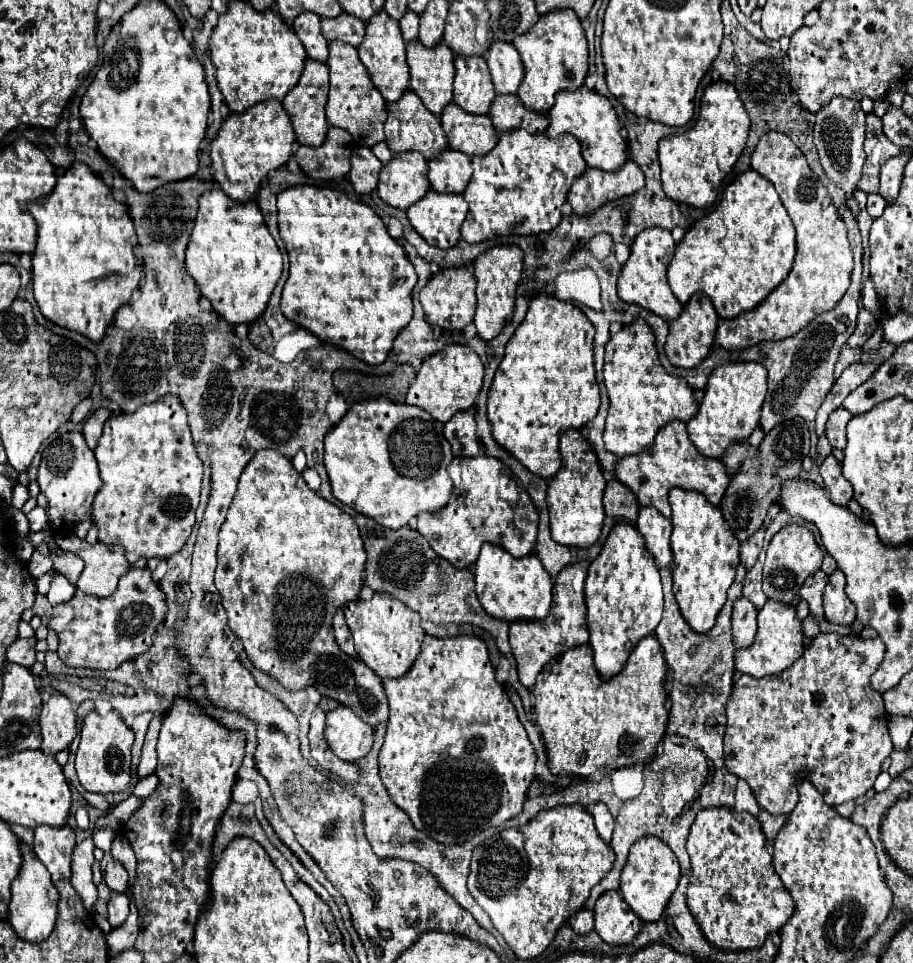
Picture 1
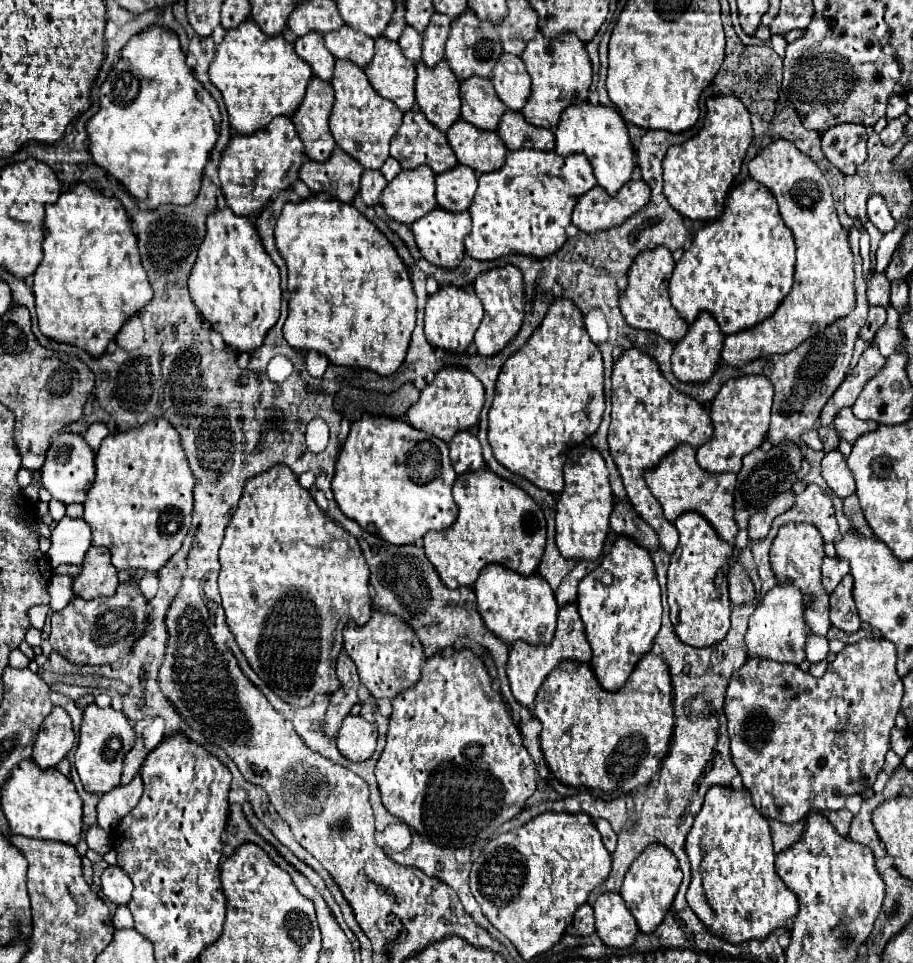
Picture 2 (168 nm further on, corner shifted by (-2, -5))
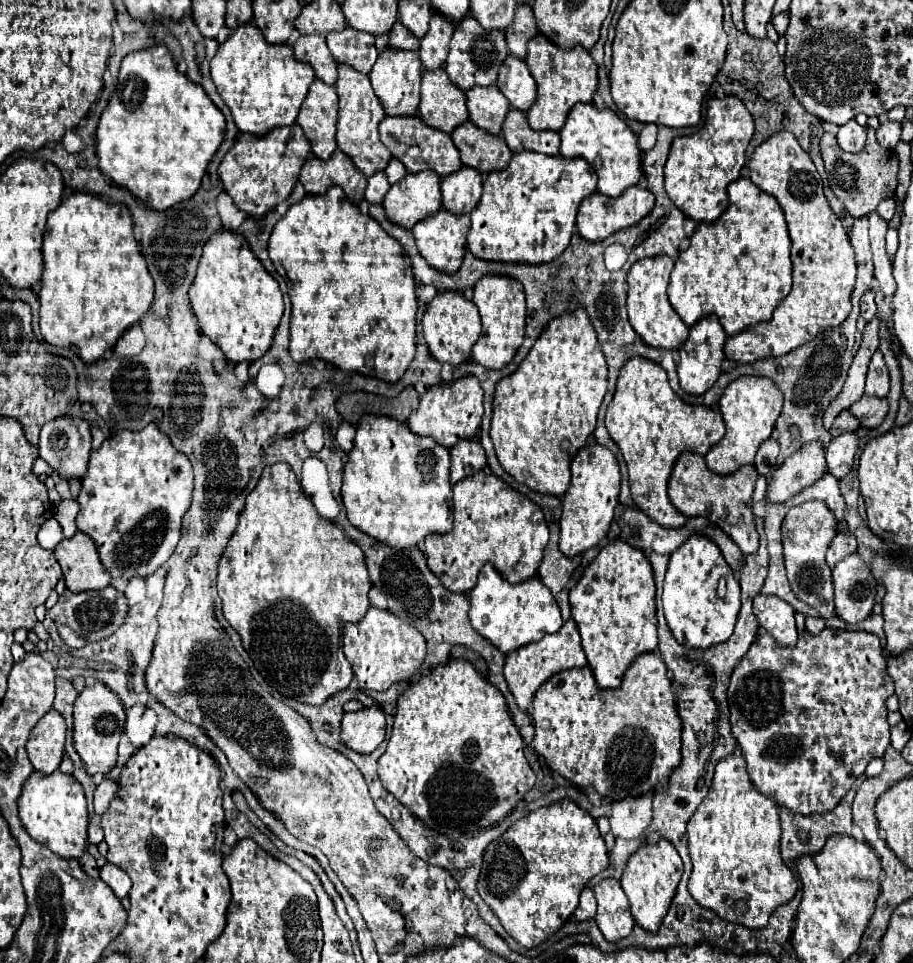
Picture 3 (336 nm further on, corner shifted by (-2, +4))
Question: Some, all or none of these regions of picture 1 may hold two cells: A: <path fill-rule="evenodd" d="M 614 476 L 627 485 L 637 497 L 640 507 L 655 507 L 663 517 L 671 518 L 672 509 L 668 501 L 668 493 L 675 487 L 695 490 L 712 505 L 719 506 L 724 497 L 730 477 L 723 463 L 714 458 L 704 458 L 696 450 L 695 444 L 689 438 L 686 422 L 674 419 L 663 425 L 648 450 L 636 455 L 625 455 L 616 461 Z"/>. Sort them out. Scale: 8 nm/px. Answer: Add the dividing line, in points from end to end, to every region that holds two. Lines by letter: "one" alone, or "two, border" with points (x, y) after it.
A: one

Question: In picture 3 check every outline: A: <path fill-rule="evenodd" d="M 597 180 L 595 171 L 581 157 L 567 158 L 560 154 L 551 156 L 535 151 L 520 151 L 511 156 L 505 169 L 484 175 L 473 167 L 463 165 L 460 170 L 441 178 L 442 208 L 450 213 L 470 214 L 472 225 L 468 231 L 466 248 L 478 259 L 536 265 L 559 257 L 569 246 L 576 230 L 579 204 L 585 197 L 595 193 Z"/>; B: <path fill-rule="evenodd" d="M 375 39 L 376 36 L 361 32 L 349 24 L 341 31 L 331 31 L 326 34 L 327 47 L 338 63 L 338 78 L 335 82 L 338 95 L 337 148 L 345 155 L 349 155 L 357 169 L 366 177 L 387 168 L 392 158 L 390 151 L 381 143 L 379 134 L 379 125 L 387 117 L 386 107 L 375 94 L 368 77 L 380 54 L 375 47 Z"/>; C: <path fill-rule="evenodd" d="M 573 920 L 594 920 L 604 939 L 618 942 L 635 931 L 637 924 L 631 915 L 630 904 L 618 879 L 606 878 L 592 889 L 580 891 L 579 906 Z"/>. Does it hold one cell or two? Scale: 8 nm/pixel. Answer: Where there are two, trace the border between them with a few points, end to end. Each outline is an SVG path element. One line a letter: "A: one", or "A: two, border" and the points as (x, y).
A: two, border (485, 175), (481, 183), (480, 196), (470, 214)
B: two, border (338, 64), (345, 62), (367, 74)
C: two, border (592, 889), (597, 906), (594, 919)

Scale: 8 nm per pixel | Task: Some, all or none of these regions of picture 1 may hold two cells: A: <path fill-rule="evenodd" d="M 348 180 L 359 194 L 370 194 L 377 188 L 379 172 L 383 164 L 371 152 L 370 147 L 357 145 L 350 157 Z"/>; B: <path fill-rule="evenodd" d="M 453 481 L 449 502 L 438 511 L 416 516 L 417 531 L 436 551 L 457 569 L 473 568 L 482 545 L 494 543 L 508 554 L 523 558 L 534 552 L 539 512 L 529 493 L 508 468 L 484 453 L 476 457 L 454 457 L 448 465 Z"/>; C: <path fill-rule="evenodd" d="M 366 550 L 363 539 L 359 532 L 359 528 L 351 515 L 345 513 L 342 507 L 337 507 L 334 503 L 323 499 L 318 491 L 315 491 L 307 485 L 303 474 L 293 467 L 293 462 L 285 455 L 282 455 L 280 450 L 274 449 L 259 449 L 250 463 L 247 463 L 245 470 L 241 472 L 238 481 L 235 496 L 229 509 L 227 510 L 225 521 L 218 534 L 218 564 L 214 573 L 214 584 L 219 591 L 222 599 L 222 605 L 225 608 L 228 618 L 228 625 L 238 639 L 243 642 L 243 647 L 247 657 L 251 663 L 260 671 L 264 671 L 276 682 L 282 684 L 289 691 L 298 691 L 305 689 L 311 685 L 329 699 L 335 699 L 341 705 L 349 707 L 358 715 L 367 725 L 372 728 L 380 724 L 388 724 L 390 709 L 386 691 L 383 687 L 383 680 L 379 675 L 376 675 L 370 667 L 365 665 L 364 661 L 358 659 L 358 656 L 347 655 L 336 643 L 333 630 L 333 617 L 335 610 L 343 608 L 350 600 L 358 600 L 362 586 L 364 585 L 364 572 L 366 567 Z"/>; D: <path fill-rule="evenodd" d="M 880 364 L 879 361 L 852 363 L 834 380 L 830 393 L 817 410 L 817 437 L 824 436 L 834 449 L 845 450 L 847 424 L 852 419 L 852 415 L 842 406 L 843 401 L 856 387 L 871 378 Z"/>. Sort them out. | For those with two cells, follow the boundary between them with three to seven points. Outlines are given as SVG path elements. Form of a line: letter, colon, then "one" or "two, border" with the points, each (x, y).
A: one
B: one
C: one
D: two, border (841, 406), (827, 418), (824, 435)

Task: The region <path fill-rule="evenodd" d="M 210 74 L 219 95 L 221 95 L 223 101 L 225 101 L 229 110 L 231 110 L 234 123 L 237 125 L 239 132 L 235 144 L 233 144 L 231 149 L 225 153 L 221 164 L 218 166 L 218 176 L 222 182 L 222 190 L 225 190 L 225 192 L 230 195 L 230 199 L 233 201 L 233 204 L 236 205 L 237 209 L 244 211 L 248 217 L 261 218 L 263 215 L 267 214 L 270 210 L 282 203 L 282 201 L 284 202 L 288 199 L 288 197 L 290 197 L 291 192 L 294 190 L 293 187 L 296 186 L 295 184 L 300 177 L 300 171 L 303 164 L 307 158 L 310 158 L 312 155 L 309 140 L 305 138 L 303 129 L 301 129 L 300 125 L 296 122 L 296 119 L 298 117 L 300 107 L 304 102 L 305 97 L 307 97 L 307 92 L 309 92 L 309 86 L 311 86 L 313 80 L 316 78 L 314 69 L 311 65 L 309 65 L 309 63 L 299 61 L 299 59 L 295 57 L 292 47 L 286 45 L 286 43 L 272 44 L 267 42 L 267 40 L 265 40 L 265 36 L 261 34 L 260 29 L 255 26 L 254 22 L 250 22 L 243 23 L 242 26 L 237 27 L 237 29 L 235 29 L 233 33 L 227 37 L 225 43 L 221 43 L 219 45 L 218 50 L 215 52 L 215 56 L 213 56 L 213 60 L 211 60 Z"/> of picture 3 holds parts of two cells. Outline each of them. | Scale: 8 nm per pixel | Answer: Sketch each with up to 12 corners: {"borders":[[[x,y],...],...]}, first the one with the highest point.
{"borders":[[[254,22],[210,64],[238,132],[296,122],[313,67]],[[297,122],[240,132],[218,166],[248,217],[290,197],[309,140]]]}

